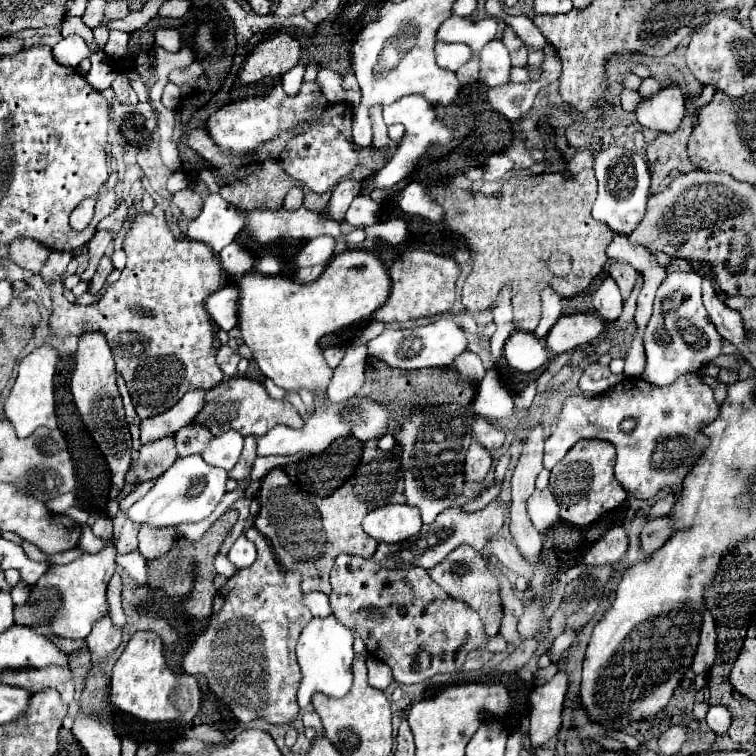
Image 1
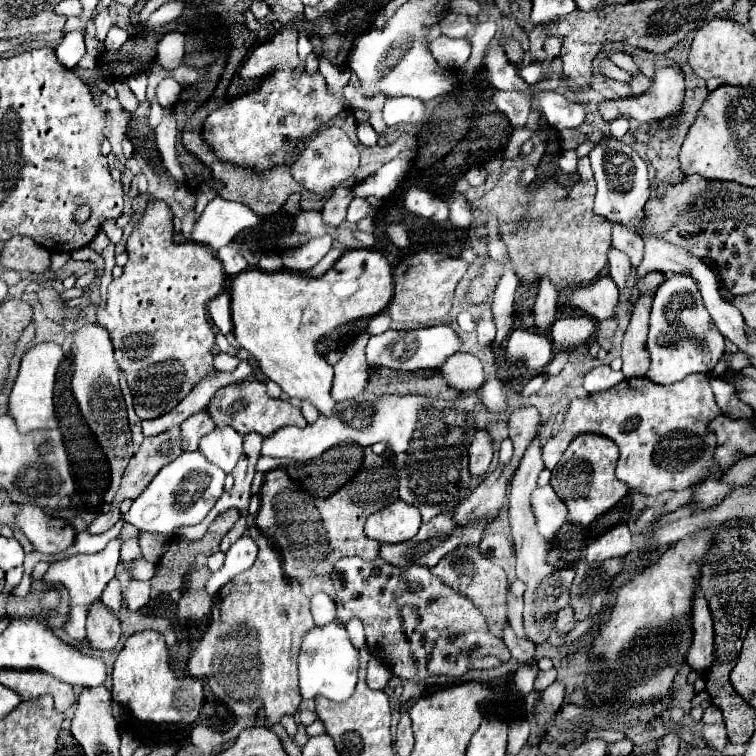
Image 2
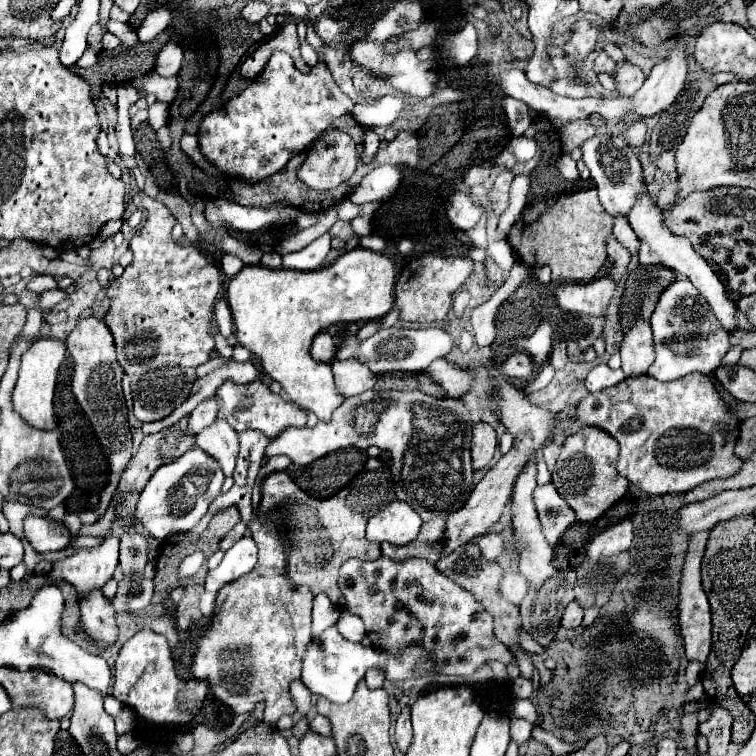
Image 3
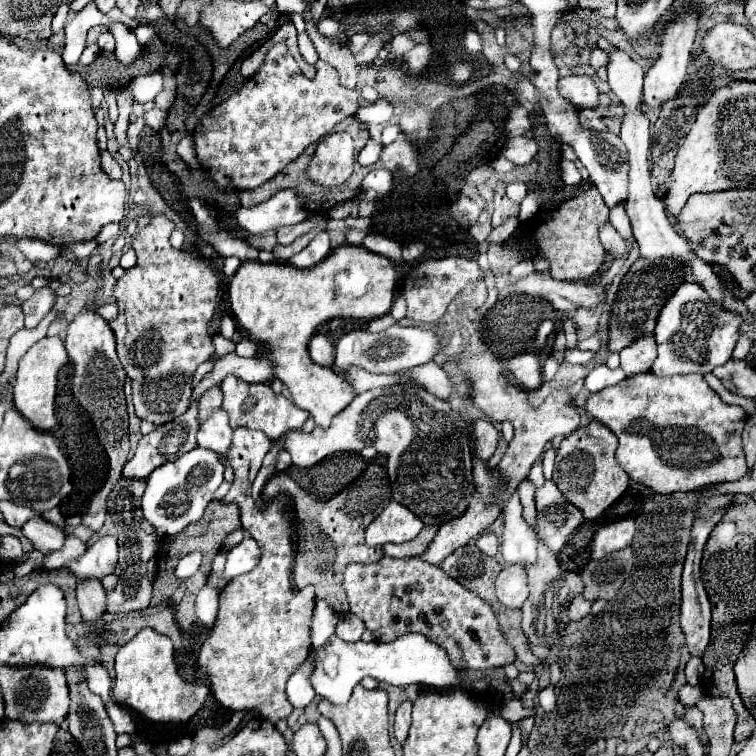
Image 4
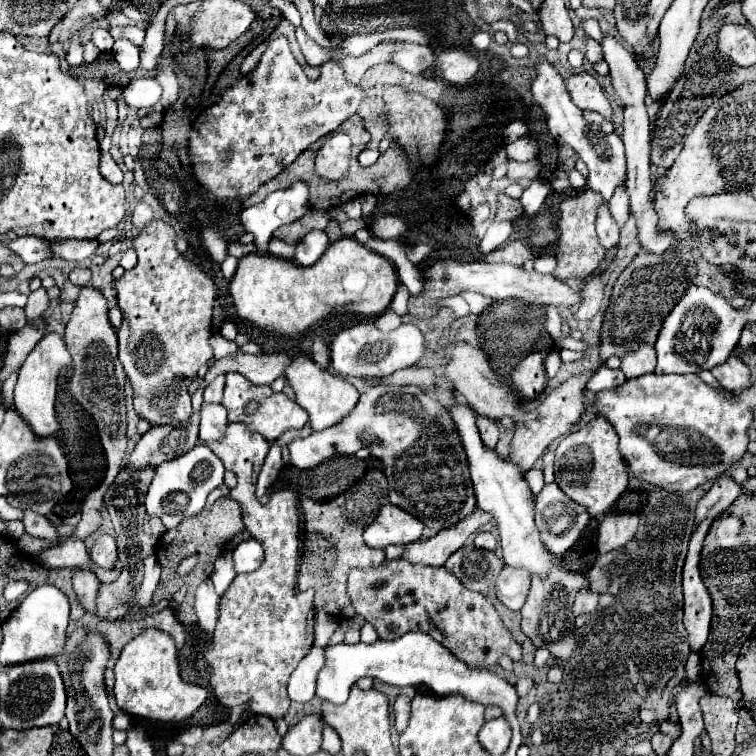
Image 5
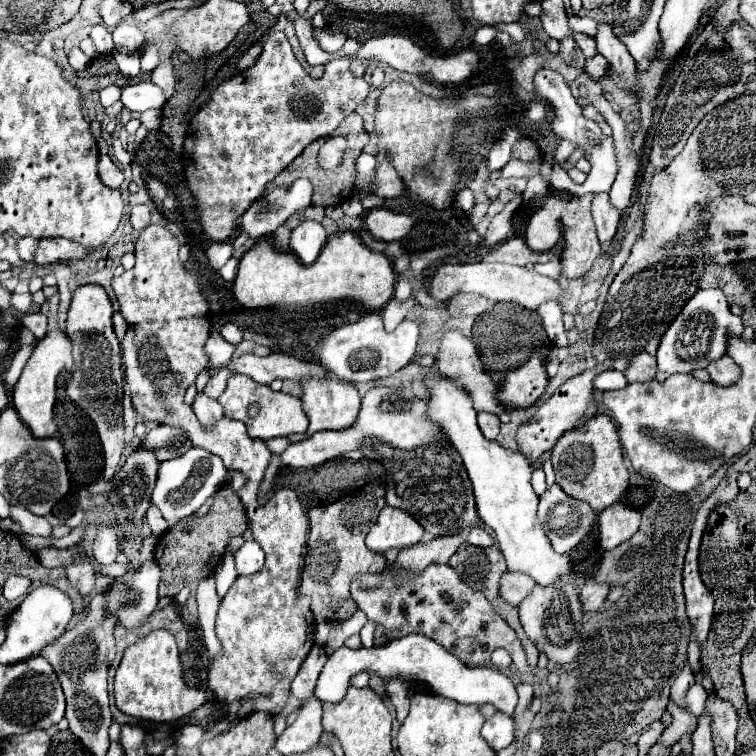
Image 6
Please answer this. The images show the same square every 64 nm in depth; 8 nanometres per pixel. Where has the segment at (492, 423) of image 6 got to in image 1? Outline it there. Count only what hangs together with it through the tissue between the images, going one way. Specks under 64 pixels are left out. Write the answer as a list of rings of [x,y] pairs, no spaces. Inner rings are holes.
[[[474,440],[466,454],[466,464],[464,464],[466,480],[484,480],[490,466],[492,466],[490,452],[478,440]]]

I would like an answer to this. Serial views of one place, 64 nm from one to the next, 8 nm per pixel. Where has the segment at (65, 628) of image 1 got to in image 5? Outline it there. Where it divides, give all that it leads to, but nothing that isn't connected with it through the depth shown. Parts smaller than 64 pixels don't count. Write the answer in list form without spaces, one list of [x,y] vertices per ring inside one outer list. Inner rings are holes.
[[[102,534],[90,552],[90,558],[94,564],[102,568],[112,568],[116,564],[116,540],[112,534]]]

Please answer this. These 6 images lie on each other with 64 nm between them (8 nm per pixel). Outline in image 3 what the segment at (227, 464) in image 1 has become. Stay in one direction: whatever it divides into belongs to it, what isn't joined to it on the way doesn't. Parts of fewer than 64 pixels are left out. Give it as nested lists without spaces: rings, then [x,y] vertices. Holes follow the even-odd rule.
[[[216,418],[208,428],[196,434],[196,446],[208,452],[212,458],[216,458],[226,476],[232,476],[236,464],[238,440],[236,440],[236,432],[230,428],[228,422]]]

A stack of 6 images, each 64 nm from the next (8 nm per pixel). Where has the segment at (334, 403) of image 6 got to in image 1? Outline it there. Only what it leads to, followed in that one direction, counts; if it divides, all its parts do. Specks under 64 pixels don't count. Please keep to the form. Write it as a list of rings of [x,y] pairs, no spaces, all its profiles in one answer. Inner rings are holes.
[[[354,248],[354,250],[346,250],[338,256],[334,256],[332,262],[328,264],[328,268],[324,270],[324,274],[310,284],[300,284],[292,276],[284,276],[284,274],[264,276],[264,274],[248,272],[248,274],[240,276],[236,286],[238,286],[240,338],[252,350],[262,374],[268,376],[270,380],[274,380],[274,384],[278,384],[286,392],[300,392],[304,388],[304,390],[310,390],[314,394],[314,398],[324,402],[334,370],[326,364],[326,360],[320,352],[318,340],[334,330],[340,330],[342,326],[350,326],[362,318],[372,316],[388,300],[392,282],[390,282],[386,266],[374,252]]]

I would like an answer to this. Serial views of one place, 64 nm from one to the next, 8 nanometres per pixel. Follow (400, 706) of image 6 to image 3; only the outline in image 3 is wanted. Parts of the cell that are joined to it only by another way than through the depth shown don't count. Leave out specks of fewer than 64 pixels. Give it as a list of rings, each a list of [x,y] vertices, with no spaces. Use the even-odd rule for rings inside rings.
[[[404,708],[404,710],[398,714],[394,728],[396,728],[396,734],[394,734],[394,738],[396,738],[396,744],[398,744],[398,748],[400,748],[402,752],[406,752],[406,750],[408,750],[408,746],[410,746],[410,740],[412,740],[410,708]]]

